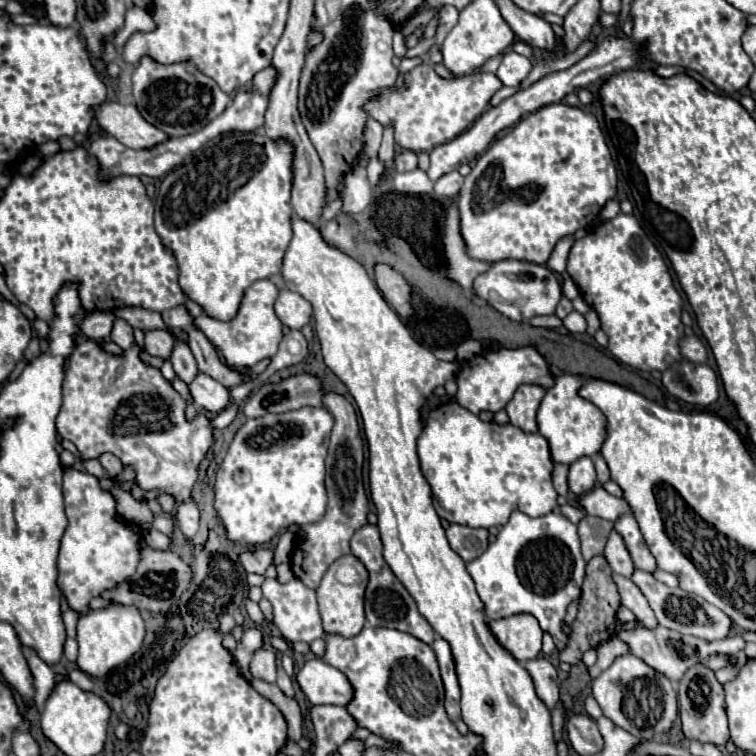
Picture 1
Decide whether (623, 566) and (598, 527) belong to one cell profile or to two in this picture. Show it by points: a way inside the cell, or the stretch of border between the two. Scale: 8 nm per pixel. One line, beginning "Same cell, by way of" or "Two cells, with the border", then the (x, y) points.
Two cells, with the border (603, 555), (604, 548), (606, 547), (608, 541), (608, 536), (612, 533), (612, 530), (614, 529)

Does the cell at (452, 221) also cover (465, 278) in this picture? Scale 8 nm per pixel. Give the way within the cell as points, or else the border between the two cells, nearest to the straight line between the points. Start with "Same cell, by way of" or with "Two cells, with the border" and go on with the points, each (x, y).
Same cell, by way of (454, 250)

